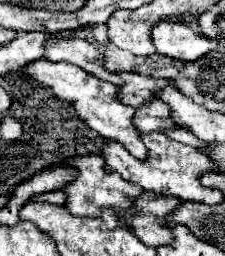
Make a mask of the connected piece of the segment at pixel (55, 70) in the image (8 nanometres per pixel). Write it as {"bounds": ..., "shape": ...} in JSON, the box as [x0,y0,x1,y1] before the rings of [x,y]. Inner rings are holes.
{"bounds":[19,58,147,160],"shape":[[[45,58],[41,60],[35,60],[31,64],[27,64],[23,68],[23,72],[19,74],[21,78],[31,78],[35,80],[37,84],[41,86],[47,86],[53,90],[53,94],[59,98],[59,100],[65,100],[65,102],[71,102],[75,106],[75,112],[77,116],[81,116],[91,130],[97,130],[101,136],[105,136],[107,140],[115,140],[119,144],[123,144],[131,154],[135,154],[139,160],[147,160],[147,148],[145,144],[141,142],[141,134],[139,130],[135,128],[133,124],[133,116],[135,116],[135,108],[133,106],[125,106],[117,94],[119,94],[119,88],[111,82],[105,82],[105,80],[99,80],[97,76],[85,72],[83,68],[79,66],[73,66],[73,64],[67,64],[67,62],[49,62]]]}

